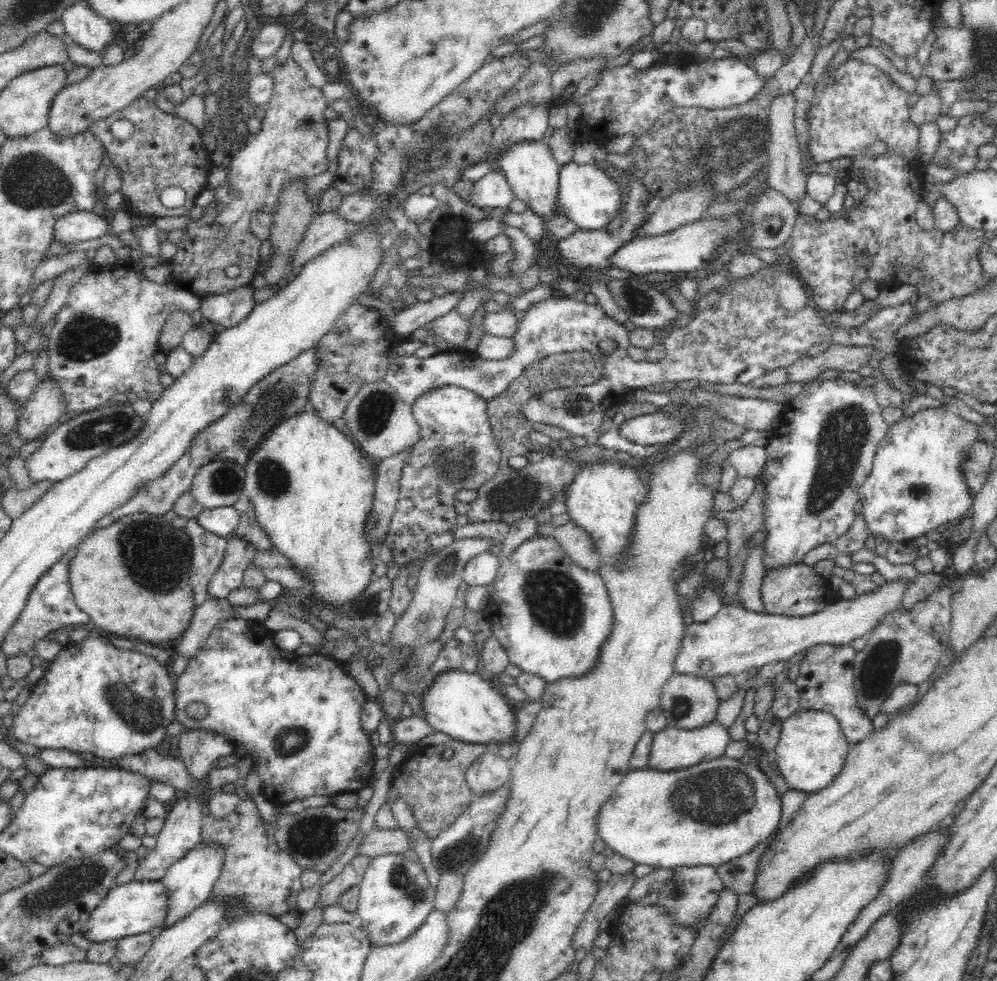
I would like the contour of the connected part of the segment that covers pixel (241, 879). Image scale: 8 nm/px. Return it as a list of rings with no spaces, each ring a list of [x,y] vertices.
[[[244,797],[236,810],[225,818],[216,819],[206,814],[202,823],[201,840],[216,843],[224,849],[224,867],[211,891],[210,899],[249,902],[251,907],[247,912],[263,912],[272,917],[296,909],[297,897],[304,885],[304,870],[266,836],[254,802]]]

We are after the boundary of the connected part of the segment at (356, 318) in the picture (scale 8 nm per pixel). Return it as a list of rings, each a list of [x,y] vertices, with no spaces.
[[[350,306],[340,316],[334,328],[312,348],[317,350],[320,363],[313,379],[309,402],[328,423],[343,417],[350,400],[362,386],[384,381],[390,368],[393,349],[402,343],[391,331],[389,320],[372,307]]]

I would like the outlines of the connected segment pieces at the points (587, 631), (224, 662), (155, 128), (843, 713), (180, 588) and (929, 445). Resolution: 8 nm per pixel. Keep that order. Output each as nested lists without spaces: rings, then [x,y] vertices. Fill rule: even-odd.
[[[538,531],[508,557],[500,559],[499,564],[499,571],[492,582],[493,594],[489,595],[482,614],[492,627],[492,636],[502,645],[508,662],[522,671],[541,676],[547,683],[580,676],[589,670],[613,624],[612,603],[602,577],[595,571],[586,571],[578,566],[568,558],[552,535],[543,537]]]
[[[243,618],[227,619],[218,622],[210,630],[210,634],[203,647],[188,661],[187,667],[181,675],[175,678],[175,716],[176,720],[186,728],[207,728],[226,734],[236,746],[242,744],[253,761],[253,766],[258,770],[262,784],[262,794],[272,805],[287,805],[295,800],[306,797],[327,796],[331,797],[338,793],[360,791],[370,785],[373,776],[373,764],[375,756],[369,733],[367,733],[360,722],[362,707],[371,704],[371,700],[364,694],[362,687],[356,682],[355,675],[344,672],[340,662],[331,656],[321,655],[320,652],[306,656],[293,656],[282,659],[280,649],[275,645],[272,631],[267,629],[263,622],[255,620],[243,620]],[[192,702],[200,702],[206,705],[207,714],[204,718],[192,718],[186,713],[186,706]]]
[[[138,97],[118,113],[92,122],[89,131],[101,141],[110,164],[120,173],[121,187],[118,192],[124,200],[123,210],[130,214],[130,218],[134,215],[152,218],[186,216],[196,197],[205,190],[208,173],[215,166],[195,126],[176,114],[164,113],[154,99]],[[119,118],[128,118],[135,126],[134,134],[123,142],[114,139],[109,132],[111,123]],[[168,186],[184,189],[186,197],[182,206],[168,208],[162,205],[159,194]]]
[[[819,644],[807,649],[807,654],[799,662],[799,675],[795,682],[799,696],[799,708],[804,710],[823,710],[836,717],[844,737],[851,744],[864,740],[867,736],[870,736],[873,731],[870,719],[864,716],[864,713],[860,711],[860,708],[856,706],[856,693],[854,688],[855,676],[853,673],[853,664],[855,661],[857,651],[850,645],[831,645],[831,644]]]
[[[127,514],[93,530],[76,546],[68,562],[68,584],[76,606],[102,633],[139,638],[147,644],[168,642],[188,628],[195,614],[187,577],[192,557],[191,538],[182,525],[171,523],[163,515]],[[122,564],[130,568],[134,582],[140,586],[134,588],[136,594],[124,594],[124,586],[118,586],[118,580],[130,580]],[[162,594],[168,602],[162,600]]]
[[[944,405],[937,408],[924,408],[913,416],[892,422],[876,446],[872,458],[872,471],[864,485],[860,487],[859,499],[862,515],[872,535],[878,534],[884,540],[896,542],[918,541],[930,530],[940,525],[957,524],[970,516],[973,510],[973,496],[964,479],[964,464],[969,450],[979,441],[978,425],[966,421],[956,410]]]

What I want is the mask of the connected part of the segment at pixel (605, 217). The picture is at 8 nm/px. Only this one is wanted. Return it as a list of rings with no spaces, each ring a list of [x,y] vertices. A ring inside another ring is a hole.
[[[568,162],[568,164],[561,165],[558,176],[554,212],[570,219],[579,229],[604,229],[608,222],[618,214],[618,210],[620,210],[620,186],[601,171],[599,165]]]

